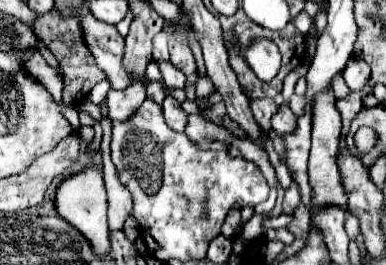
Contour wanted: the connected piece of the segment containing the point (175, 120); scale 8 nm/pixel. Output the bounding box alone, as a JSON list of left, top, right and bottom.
[162,96,188,132]

